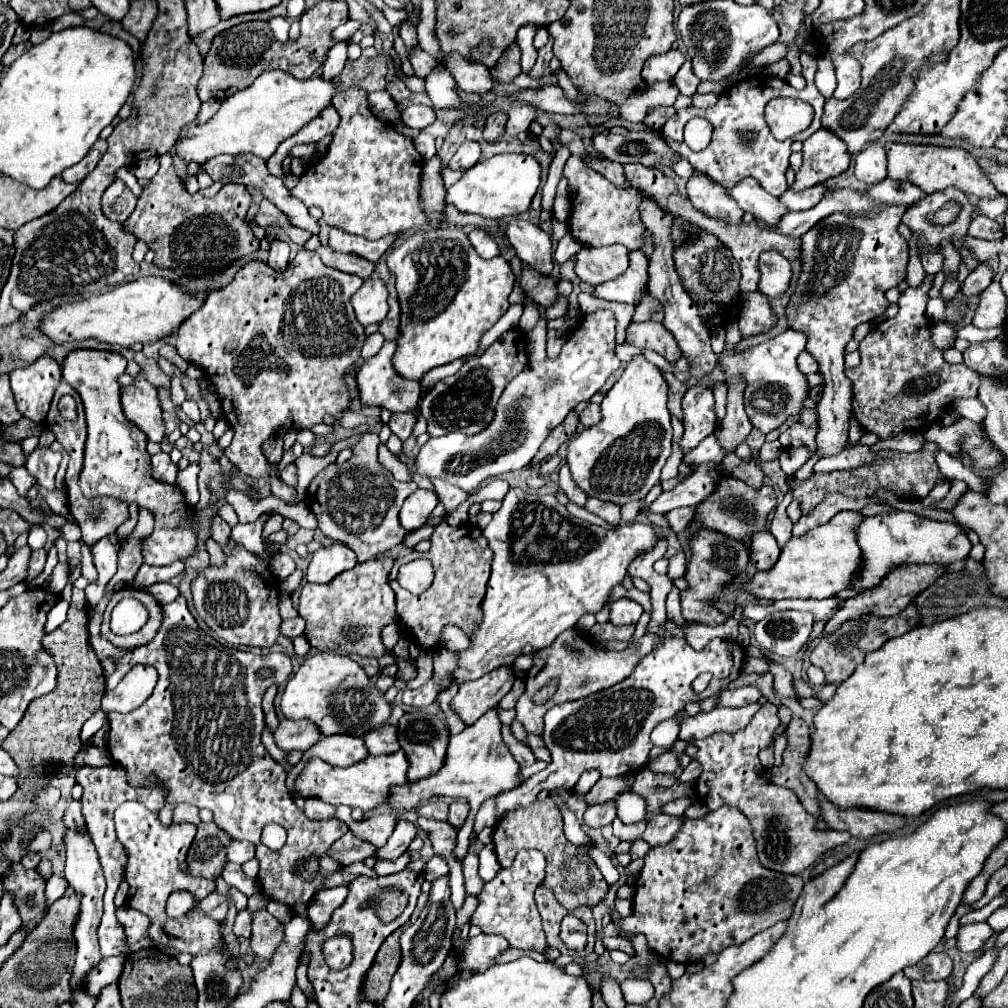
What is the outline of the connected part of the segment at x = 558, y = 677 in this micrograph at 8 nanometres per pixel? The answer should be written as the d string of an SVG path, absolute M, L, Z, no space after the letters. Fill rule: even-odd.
M572 627L572 631L564 631L564 635L560 635L550 647L536 653L534 665L530 667L530 671L526 675L526 691L516 703L516 713L518 713L516 719L524 725L524 729L528 733L542 735L542 731L544 731L542 717L546 715L546 711L552 705L560 705L560 703L566 703L566 701L576 701L576 699L588 697L588 695L592 695L600 689L606 689L606 687L612 687L612 685L620 683L624 677L632 675L638 661L644 655L652 653L660 643L662 643L662 639L658 635L646 633L638 643L634 643L632 647L626 647L624 651L602 651L602 649L594 649L590 635L578 631L576 627ZM550 681L558 683L558 689L556 689L554 697L550 701L542 703L542 705L534 703L534 695L542 687L546 687Z

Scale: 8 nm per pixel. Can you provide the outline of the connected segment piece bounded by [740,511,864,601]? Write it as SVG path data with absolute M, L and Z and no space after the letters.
M840 511L838 515L834 515L834 519L830 519L828 523L808 531L808 535L796 539L792 537L780 553L780 559L776 561L776 565L770 571L758 571L754 575L754 579L750 579L748 585L740 587L740 591L748 591L754 593L756 597L768 599L768 601L778 601L778 599L828 599L834 597L836 593L852 587L852 581L856 579L856 575L862 569L862 551L858 545L858 527L864 521L864 515L860 511Z

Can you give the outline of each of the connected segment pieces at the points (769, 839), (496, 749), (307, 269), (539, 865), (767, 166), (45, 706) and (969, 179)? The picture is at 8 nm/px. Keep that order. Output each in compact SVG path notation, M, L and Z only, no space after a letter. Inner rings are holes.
M766 701L744 731L720 733L712 735L710 739L696 741L696 759L702 765L702 775L696 781L696 791L702 799L706 799L706 805L712 811L722 805L736 805L740 811L744 811L744 815L748 815L758 847L758 857L764 867L780 873L800 875L816 859L820 859L822 853L846 843L850 835L848 831L818 829L818 819L804 809L798 795L792 789L774 785L764 775L758 753L774 741L778 727L780 719L776 715L776 705Z
M490 709L474 725L470 725L462 733L450 737L446 763L436 775L430 775L428 779L422 779L420 783L408 783L408 787L396 787L390 805L394 809L400 809L400 807L412 809L422 799L428 799L432 795L448 795L454 799L466 799L470 803L470 812L465 823L457 832L457 845L454 851L456 857L462 861L468 853L470 835L480 805L486 799L498 795L498 787L502 787L502 791L510 791L510 789L520 787L522 783L524 783L524 779L520 775L520 765L512 757L508 745L502 739L502 723L498 719L498 709Z
M302 249L294 261L288 263L288 267L284 271L276 271L272 269L266 261L258 261L258 259L250 259L244 263L244 267L234 275L232 283L226 285L224 289L220 291L214 291L210 293L210 297L206 299L204 303L204 309L200 309L200 313L196 317L192 317L188 323L184 323L178 331L178 339L176 339L176 349L180 353L180 357L188 363L198 363L202 367L204 377L214 385L218 397L220 397L220 405L222 405L222 413L226 417L226 421L230 423L230 429L234 431L234 439L232 443L224 449L224 455L230 459L230 463L234 463L242 473L250 475L252 479L258 479L258 477L270 477L272 473L278 471L278 465L272 465L268 461L268 457L264 455L262 451L262 443L266 443L270 437L278 435L280 431L302 431L302 429L312 429L314 425L322 423L322 417L326 413L330 413L332 417L338 417L342 415L344 411L350 409L350 391L348 391L348 385L346 385L346 375L350 373L350 369L356 367L356 363L360 361L360 349L366 341L366 327L360 325L356 321L356 315L354 315L354 309L352 309L352 303L350 303L350 297L362 287L362 279L356 277L356 275L348 275L348 273L342 273L338 269L332 269L332 267L326 267L318 253L316 251L310 251L310 249ZM228 341L236 341L236 347L234 351L226 351L226 343Z
M520 851L508 869L500 869L492 881L486 881L478 895L478 909L472 915L472 923L478 925L484 933L502 935L508 939L510 947L520 949L536 949L544 953L546 937L540 921L540 913L534 903L534 891L544 881L546 859L540 851Z
M801 53L800 63L803 66L804 77L806 77L806 89L798 91L794 87L790 87L786 81L778 79L778 77L764 77L764 75L754 75L748 77L740 83L736 83L732 89L728 89L724 95L718 97L716 105L708 107L708 109L698 109L698 107L684 107L678 109L674 117L670 117L662 131L666 135L666 139L672 143L672 147L676 147L676 151L682 153L684 159L688 159L698 171L706 173L710 179L722 183L724 187L732 187L732 183L738 183L742 177L754 177L760 181L760 185L770 193L770 195L782 195L788 189L786 183L786 169L790 167L788 157L792 155L792 139L788 141L778 141L772 137L766 121L764 121L764 105L772 99L772 97L794 97L794 99L802 99L806 103L810 103L814 107L814 121L812 125L802 131L802 141L808 139L814 131L820 129L820 119L822 119L822 107L824 107L824 95L820 95L820 91L816 89L812 75L816 73L816 57ZM690 117L706 117L712 125L714 125L714 133L712 133L712 141L704 151L692 151L684 137L682 137L682 129L684 123Z
M74 589L72 603L68 609L68 619L58 629L54 629L44 637L44 647L52 651L60 667L60 685L56 687L56 691L52 691L52 695L34 699L28 711L24 713L20 727L16 727L16 731L10 731L10 735L2 743L2 749L10 753L10 757L20 769L18 787L24 793L34 795L50 787L52 779L66 777L74 771L74 757L82 749L80 745L82 725L100 709L100 699L106 691L104 689L106 683L96 653L86 645L86 621L88 621L88 605L84 599L84 591ZM42 763L48 765L48 773L40 777L30 777L30 773L38 769Z
M888 141L884 147L888 155L888 177L890 179L912 181L928 193L934 193L946 187L956 187L964 191L966 195L974 195L974 197L988 197L988 199L1000 197L1000 191L996 191L992 181L984 175L984 171L980 171L974 157L962 147L910 145L910 143L892 143L892 141Z

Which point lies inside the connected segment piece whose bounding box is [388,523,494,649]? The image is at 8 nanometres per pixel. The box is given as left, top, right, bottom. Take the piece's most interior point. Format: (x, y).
(462, 567)

